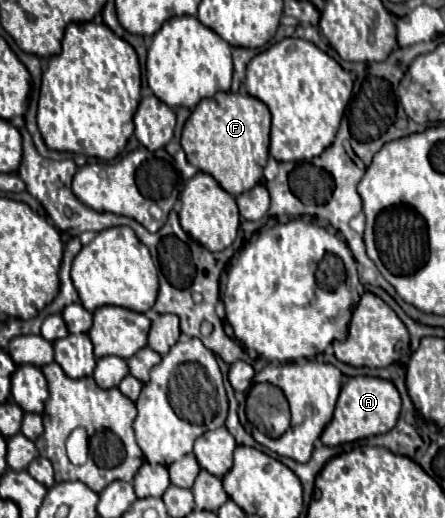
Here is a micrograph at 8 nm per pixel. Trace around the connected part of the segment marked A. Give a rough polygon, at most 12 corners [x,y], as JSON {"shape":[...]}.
{"shape":[[348,378],[320,440],[340,446],[396,426],[392,382]]}

